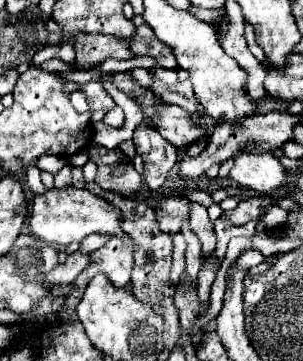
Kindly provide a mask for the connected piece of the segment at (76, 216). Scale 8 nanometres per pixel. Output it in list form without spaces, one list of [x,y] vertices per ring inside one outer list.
[[[76,187],[64,189],[50,189],[42,195],[36,195],[30,205],[30,219],[28,219],[30,233],[38,239],[52,243],[54,247],[66,247],[72,241],[82,241],[90,233],[108,233],[108,235],[124,235],[120,229],[120,213],[102,197]]]

